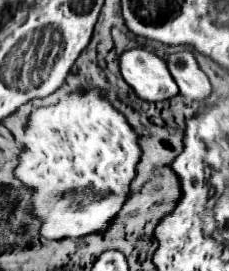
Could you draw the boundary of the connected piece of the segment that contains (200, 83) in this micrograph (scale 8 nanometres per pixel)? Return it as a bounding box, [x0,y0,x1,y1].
[167,50,213,102]

